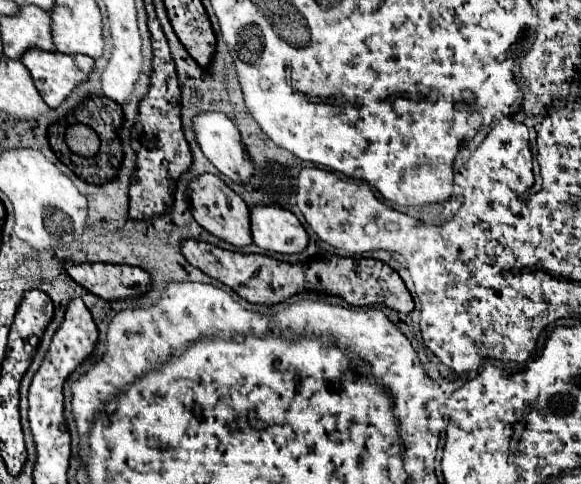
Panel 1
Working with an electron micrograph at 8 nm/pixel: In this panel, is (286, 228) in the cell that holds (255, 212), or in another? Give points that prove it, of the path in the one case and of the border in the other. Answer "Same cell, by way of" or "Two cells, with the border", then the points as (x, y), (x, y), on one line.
Same cell, by way of (272, 212)

